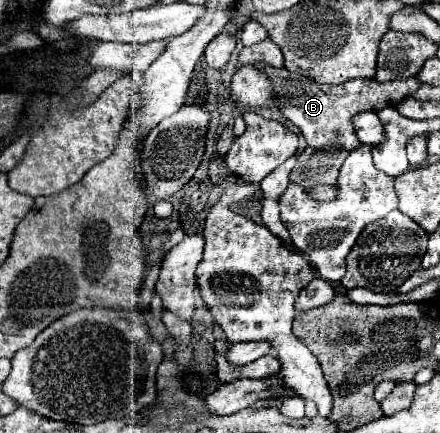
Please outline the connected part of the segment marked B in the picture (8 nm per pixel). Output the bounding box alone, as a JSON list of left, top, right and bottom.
[254,62,420,188]

